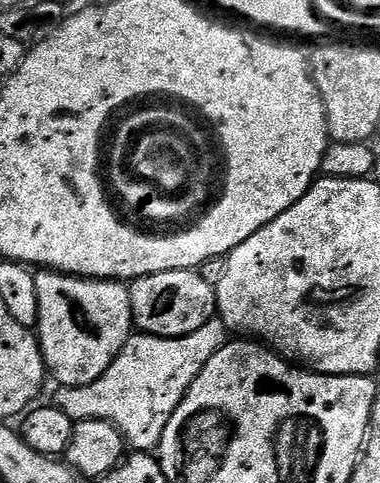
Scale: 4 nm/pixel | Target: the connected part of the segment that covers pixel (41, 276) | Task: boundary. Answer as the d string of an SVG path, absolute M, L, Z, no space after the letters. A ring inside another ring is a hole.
M39 270L35 272L37 282L37 302L39 303L39 322L37 325L37 339L39 349L43 352L43 363L52 377L59 379L58 383L65 388L80 388L86 384L92 384L97 378L109 370L109 366L117 358L117 354L125 346L125 342L133 335L133 310L131 309L131 289L126 283L118 280L97 280L84 278L82 276L68 276L65 272L52 272L50 270Z

